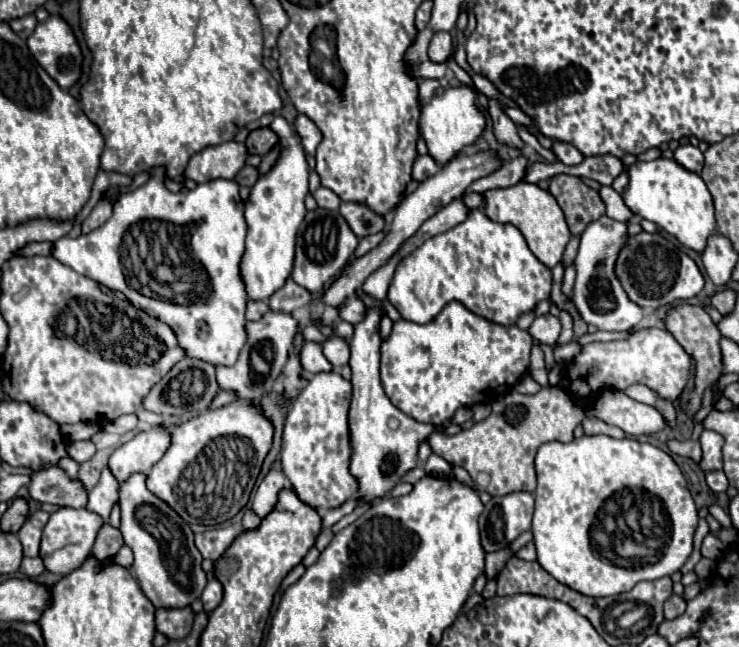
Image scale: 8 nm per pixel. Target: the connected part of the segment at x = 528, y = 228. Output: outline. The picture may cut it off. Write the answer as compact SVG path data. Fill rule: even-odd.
M517 183L513 187L505 187L505 189L491 189L483 195L487 199L487 205L485 205L487 217L491 221L497 221L497 223L515 225L523 233L531 253L545 267L553 269L561 261L563 251L565 251L565 247L571 239L571 231L565 223L561 207L549 195L549 191L543 191L543 189L539 189L537 185L531 185L531 183Z

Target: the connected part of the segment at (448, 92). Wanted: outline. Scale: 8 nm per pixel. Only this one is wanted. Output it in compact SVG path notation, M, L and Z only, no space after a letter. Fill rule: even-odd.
M457 85L457 87L443 87L441 93L433 95L433 99L423 105L419 117L419 133L427 143L429 155L435 163L445 165L455 159L465 147L473 145L485 131L485 113L477 103L479 93L473 87Z

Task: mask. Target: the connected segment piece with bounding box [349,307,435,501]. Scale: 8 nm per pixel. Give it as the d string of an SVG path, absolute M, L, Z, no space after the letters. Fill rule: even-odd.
M369 307L363 321L355 325L353 337L349 341L351 349L351 383L353 383L353 401L349 409L349 429L351 429L351 473L359 481L359 495L363 501L377 501L389 493L401 477L417 465L417 447L419 443L433 433L433 425L419 423L393 407L387 399L381 379L379 379L379 321L387 311L383 307Z

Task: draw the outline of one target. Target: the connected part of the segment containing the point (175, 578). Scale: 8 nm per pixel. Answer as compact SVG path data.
M135 473L119 483L121 533L125 545L133 549L133 571L143 593L157 609L185 609L201 597L207 585L203 557L193 543L193 531L163 499L147 489L147 475Z

